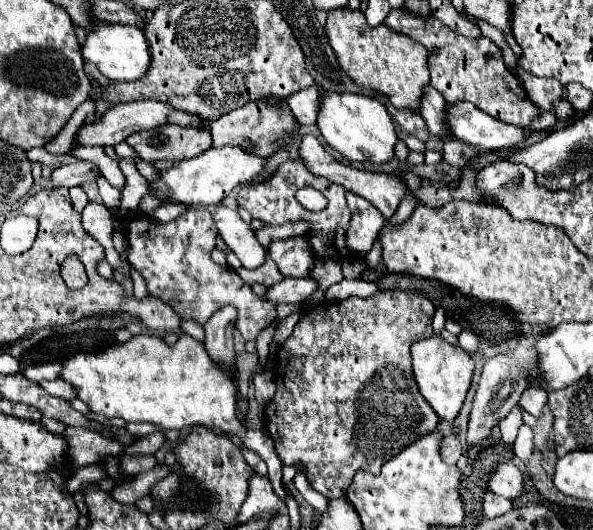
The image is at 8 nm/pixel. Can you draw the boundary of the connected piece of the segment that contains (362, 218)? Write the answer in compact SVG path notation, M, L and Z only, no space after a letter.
M349 191L345 195L347 195L347 205L351 209L351 215L353 215L351 227L347 233L347 243L349 243L349 247L355 247L355 251L365 253L365 249L373 247L373 241L375 241L379 229L383 227L385 219L363 197L349 193Z

